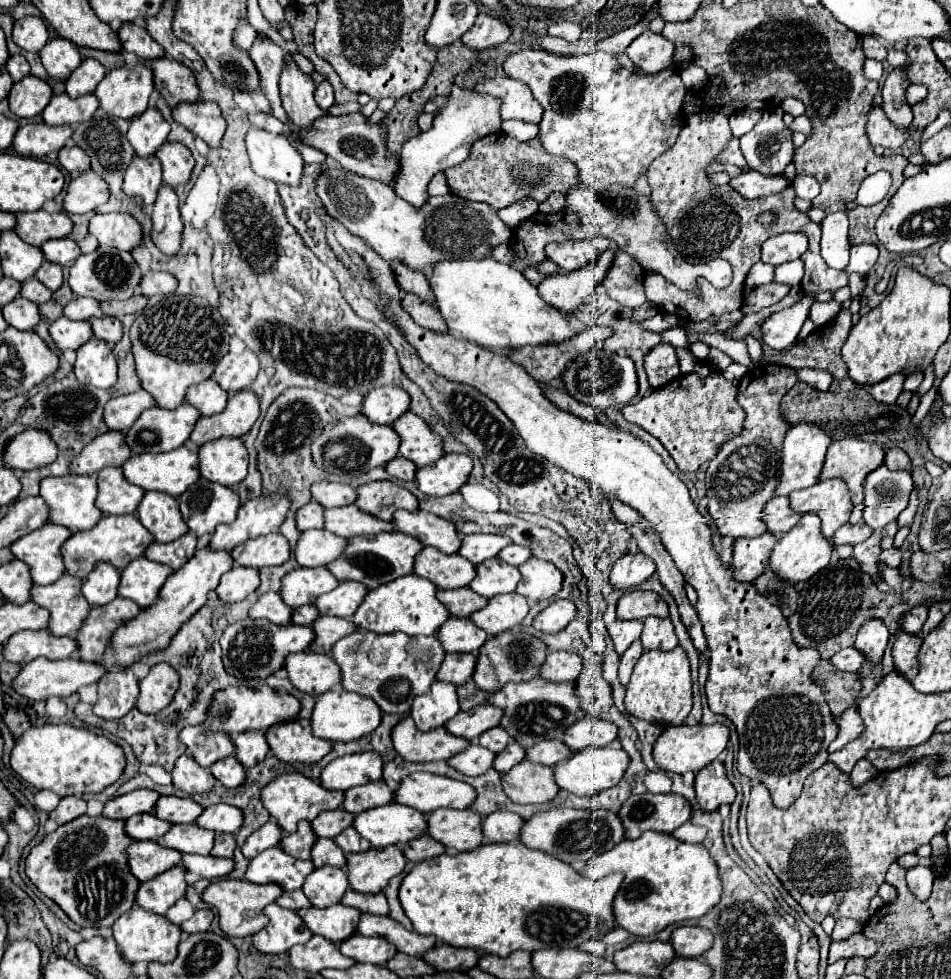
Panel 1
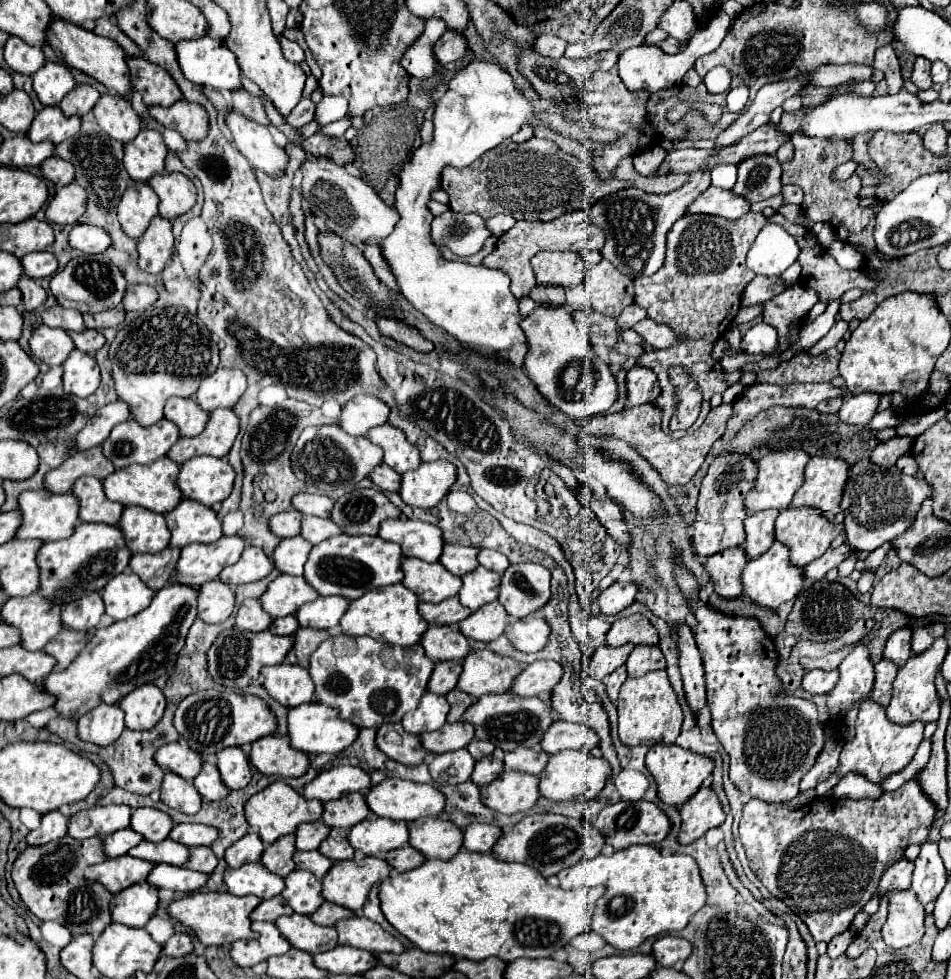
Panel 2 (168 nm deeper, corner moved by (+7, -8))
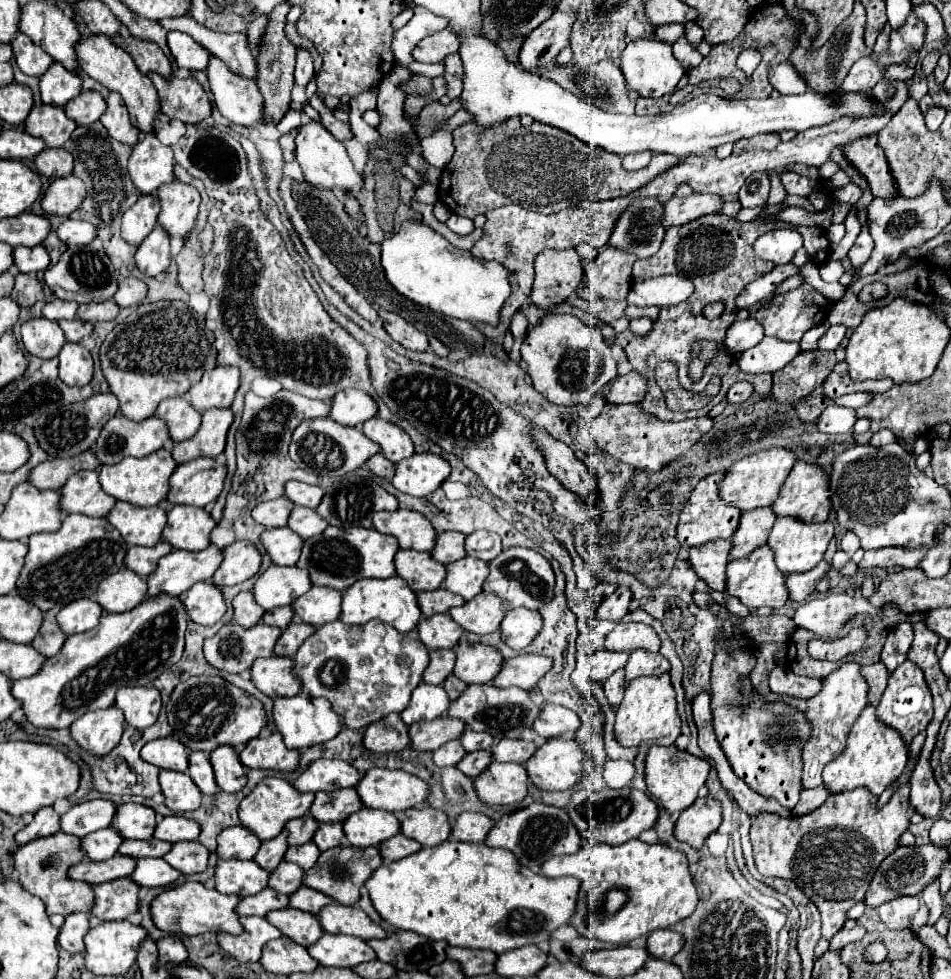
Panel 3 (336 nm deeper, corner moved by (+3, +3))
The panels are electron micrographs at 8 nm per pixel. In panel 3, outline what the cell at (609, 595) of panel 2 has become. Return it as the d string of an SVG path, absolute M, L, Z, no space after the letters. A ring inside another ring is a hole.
M620 587L620 589L616 589L610 597L606 597L606 599L602 601L602 605L600 605L598 611L596 611L596 617L616 623L616 621L620 621L620 619L628 613L630 601L632 601L630 589Z

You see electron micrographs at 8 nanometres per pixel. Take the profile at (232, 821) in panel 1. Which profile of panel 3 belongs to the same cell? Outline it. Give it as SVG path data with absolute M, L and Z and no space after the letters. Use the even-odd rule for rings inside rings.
M170 815L158 821L154 837L164 839L168 843L178 843L178 841L194 841L200 835L198 823L192 819L180 817L180 815Z

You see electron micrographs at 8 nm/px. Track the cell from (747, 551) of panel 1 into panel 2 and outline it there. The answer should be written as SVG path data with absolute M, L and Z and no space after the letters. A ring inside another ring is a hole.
M744 548L722 550L720 554L712 554L704 564L704 570L714 580L714 590L724 598L736 598L742 594L740 572L748 564L748 554Z

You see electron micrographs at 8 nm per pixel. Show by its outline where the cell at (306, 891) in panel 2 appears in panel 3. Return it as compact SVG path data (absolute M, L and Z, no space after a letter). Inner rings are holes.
M282 861L282 863L270 873L268 885L270 885L270 889L274 889L274 891L278 891L278 893L292 895L292 893L302 885L302 875L304 875L304 871L302 871L296 863Z

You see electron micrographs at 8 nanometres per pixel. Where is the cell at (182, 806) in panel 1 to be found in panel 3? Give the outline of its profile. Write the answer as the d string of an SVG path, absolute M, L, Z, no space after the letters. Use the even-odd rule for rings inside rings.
M126 803L116 809L110 823L122 839L152 839L156 827L156 811L138 803Z

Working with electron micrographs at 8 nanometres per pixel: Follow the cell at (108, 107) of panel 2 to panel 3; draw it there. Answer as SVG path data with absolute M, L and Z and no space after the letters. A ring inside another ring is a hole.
M110 93L106 103L108 103L108 107L106 107L104 115L100 117L100 123L106 127L108 135L112 135L112 139L118 139L120 143L134 147L140 139L140 131L130 123L124 101L120 99L120 95Z

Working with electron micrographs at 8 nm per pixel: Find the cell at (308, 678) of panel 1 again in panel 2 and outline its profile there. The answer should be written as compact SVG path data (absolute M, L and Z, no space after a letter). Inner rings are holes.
M282 662L276 666L266 666L262 670L262 680L268 694L288 708L312 702L316 694L308 670L298 664Z

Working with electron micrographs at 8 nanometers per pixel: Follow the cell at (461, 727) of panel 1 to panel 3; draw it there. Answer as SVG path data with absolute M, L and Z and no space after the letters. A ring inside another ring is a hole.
M440 717L434 721L418 721L408 727L410 747L416 751L436 751L442 743L458 739L464 731L464 723L452 717Z

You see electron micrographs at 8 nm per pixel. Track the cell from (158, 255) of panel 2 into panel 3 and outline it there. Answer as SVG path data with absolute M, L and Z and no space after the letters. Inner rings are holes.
M156 227L136 251L136 267L148 275L156 277L164 273L170 265L170 237L162 227Z

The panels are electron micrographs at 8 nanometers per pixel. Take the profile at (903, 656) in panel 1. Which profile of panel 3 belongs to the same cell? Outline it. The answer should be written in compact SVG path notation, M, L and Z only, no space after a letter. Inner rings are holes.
M878 661L874 665L862 667L860 675L864 675L864 679L868 683L868 705L876 707L886 689L886 683L888 683L888 669L884 667L884 663Z

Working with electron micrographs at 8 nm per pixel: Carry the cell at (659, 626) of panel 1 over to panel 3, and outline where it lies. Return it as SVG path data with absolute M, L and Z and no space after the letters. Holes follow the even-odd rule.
M644 649L632 651L628 665L624 667L626 671L626 683L630 683L636 677L642 675L662 675L670 671L670 663L660 655L660 653L648 653Z

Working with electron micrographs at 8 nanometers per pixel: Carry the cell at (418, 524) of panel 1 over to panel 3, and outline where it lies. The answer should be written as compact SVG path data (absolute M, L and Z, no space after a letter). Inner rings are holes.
M412 509L398 511L378 511L374 515L374 529L398 539L400 549L432 551L436 543L436 531L432 523Z

